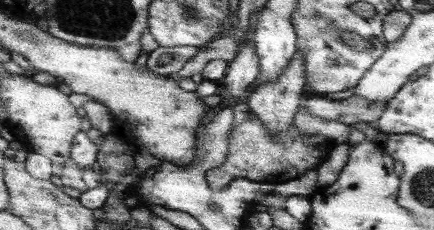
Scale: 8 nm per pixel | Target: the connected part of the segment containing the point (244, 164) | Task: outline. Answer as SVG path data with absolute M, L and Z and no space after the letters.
M248 112L247 116L229 133L229 146L225 162L218 168L207 171L208 186L214 191L226 188L234 178L258 184L282 184L304 175L317 168L333 150L334 146L327 140L319 141L314 136L302 135L293 125L285 134L269 134L263 123Z

